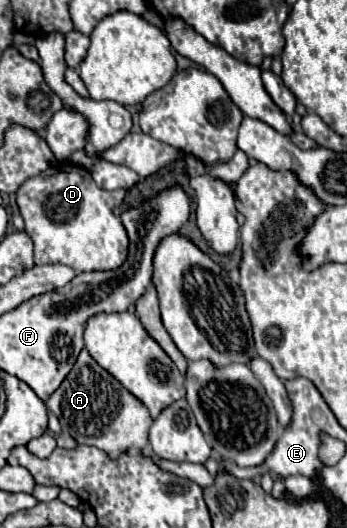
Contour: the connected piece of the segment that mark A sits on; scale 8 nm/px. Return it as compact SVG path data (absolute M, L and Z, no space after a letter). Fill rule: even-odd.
M88 350L80 352L74 368L60 388L46 400L46 406L58 416L62 428L78 444L102 448L108 456L118 456L130 448L144 450L148 446L148 430L152 426L148 408L110 372L98 366Z

